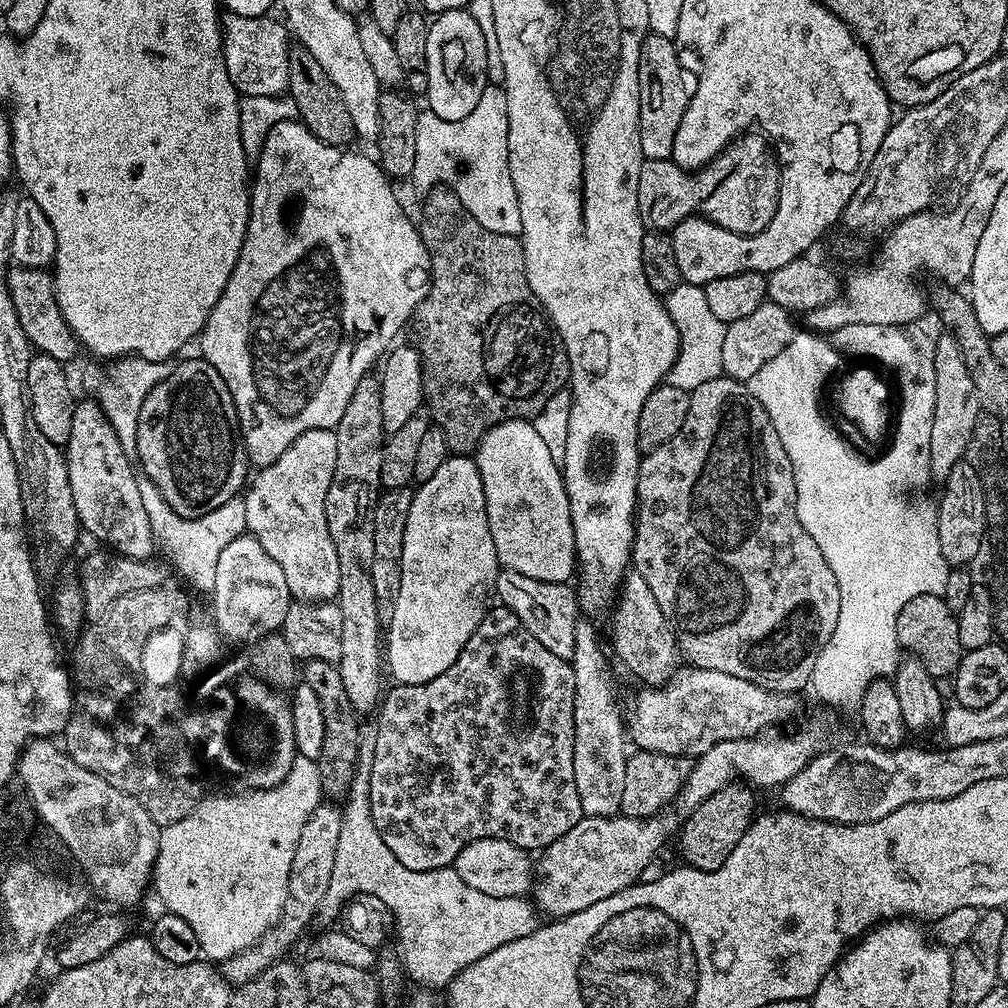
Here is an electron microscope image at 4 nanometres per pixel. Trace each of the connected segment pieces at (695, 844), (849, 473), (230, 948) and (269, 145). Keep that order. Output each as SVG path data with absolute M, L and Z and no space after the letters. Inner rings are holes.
M733 782L718 790L695 813L687 817L684 836L680 840L680 856L685 865L703 872L713 872L730 858L730 850L742 838L745 826L752 823L756 808L757 793L747 783Z
M847 324L838 330L834 330L836 338L836 354L838 354L838 398L836 400L816 400L816 390L818 384L818 372L812 362L812 352L810 352L810 330L797 331L792 341L778 354L778 358L770 358L754 378L746 381L748 391L762 402L766 414L770 414L770 422L774 422L774 430L778 430L778 438L782 438L782 446L787 444L812 444L812 446L786 446L787 456L790 457L790 466L794 470L794 486L796 487L796 509L798 518L818 542L818 550L822 550L822 555L826 557L826 562L830 562L830 570L834 570L837 578L842 578L838 584L840 591L840 613L838 614L838 626L834 626L834 634L830 634L830 642L822 646L822 654L818 654L818 662L814 662L814 674L811 684L852 684L852 700L862 702L866 690L871 686L874 680L883 680L885 678L895 677L896 668L902 659L902 649L899 642L896 641L896 623L898 614L902 614L902 606L910 602L910 598L918 598L922 594L934 594L943 596L946 590L946 582L950 566L946 558L942 558L942 546L938 546L938 522L936 521L937 505L928 496L912 496L912 492L920 492L927 484L930 484L932 475L930 474L930 426L934 422L934 340L930 335L920 329L920 326L870 326L869 324ZM816 408L834 408L810 422L794 422L794 424L780 424L780 420L796 420L798 416L790 416L792 412L816 412Z
M297 755L296 762L292 767L292 770L288 777L284 779L276 788L259 788L257 790L248 790L243 794L236 794L240 796L218 796L214 800L209 800L209 798L204 798L200 801L200 804L196 809L193 810L192 813L189 814L188 817L184 818L184 820L180 822L174 822L172 825L166 825L161 827L160 829L160 846L158 848L158 858L156 859L156 871L154 873L154 892L156 888L156 892L160 895L160 900L165 904L167 911L171 913L173 916L177 916L178 918L183 918L185 922L189 924L194 930L194 934L198 937L198 942L200 943L200 951L203 953L205 957L209 961L212 962L223 962L225 960L230 959L231 956L237 956L240 952L244 952L247 948L253 948L254 945L258 944L263 936L267 932L272 931L273 928L276 927L280 922L281 916L284 915L284 905L288 903L288 883L290 882L290 866L294 862L294 850L298 846L298 838L302 838L302 826L306 826L306 822L310 818L310 814L314 814L314 810L318 807L322 802L322 782L320 781L320 765L315 760L311 760L310 758L306 758L305 756Z
M299 119L278 122L270 130L270 134L266 134L266 142L260 147L260 154L254 160L254 175L250 180L248 229L242 242L240 257L230 274L230 282L226 282L226 290L222 290L198 337L199 355L210 366L214 366L218 374L222 374L226 390L230 390L234 398L248 462L257 469L273 464L302 433L315 428L335 429L358 387L358 382L362 382L362 378L381 363L382 357L393 347L392 339L403 328L405 331L412 319L412 311L424 301L424 295L428 293L432 267L419 227L414 223L413 217L411 220L404 213L404 208L392 189L393 181L379 163L373 157L371 160L360 152L348 151L352 150L335 148L322 142Z

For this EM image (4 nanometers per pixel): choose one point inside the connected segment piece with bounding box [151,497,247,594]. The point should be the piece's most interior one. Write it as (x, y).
(195, 544)

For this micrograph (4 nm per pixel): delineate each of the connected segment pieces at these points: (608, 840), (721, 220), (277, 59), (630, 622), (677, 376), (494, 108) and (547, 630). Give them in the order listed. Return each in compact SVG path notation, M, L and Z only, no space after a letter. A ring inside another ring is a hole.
M668 815L581 818L574 830L543 849L544 857L538 860L539 880L534 888L535 907L548 918L578 914L586 906L594 906L594 902L602 902L602 898L610 898L610 894L618 894L637 883L674 828L674 820Z
M741 134L727 144L712 160L701 163L697 172L687 172L683 163L670 160L644 160L638 174L638 210L640 221L648 230L671 230L691 216L704 219L730 230L734 234L753 236L766 226L778 210L780 193L780 166L769 141L760 134Z
M229 11L221 15L224 61L240 95L274 97L288 89L290 32L283 21L273 18L271 15L238 16Z
M632 570L625 575L611 612L612 648L617 658L641 680L641 685L659 686L666 683L678 671L682 660L680 647L676 645L672 625L658 606L658 598L654 598L650 586L646 586L646 578L642 578L642 574Z
M681 282L665 299L671 320L676 324L680 336L678 358L667 374L667 383L691 392L703 383L716 380L723 375L722 345L727 325L711 313L703 285Z
M487 86L482 90L478 106L461 121L443 121L432 111L421 111L414 130L414 170L410 180L423 190L437 187L438 182L451 188L486 230L520 236L522 214L510 178L508 115L503 87Z
M506 568L496 576L494 592L497 597L500 595L499 603L509 608L520 619L520 625L534 634L550 654L558 654L558 658L570 662L574 658L574 626L578 619L578 596L570 589L568 584L538 582Z

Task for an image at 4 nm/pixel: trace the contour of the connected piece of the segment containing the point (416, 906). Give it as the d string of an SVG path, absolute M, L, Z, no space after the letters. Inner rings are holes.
M363 721L359 728L361 746L356 772L342 810L343 824L334 854L333 873L313 916L312 926L318 932L327 931L339 921L341 911L354 897L376 896L392 913L407 979L428 990L442 990L458 973L486 954L506 942L535 932L540 924L539 915L525 897L498 898L474 889L462 880L455 867L416 871L395 858L382 841L370 811L370 773L377 740L378 722Z

